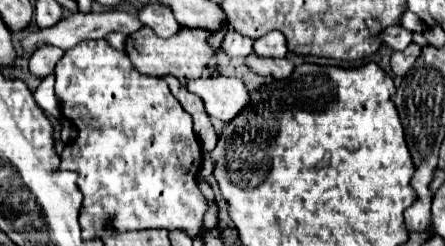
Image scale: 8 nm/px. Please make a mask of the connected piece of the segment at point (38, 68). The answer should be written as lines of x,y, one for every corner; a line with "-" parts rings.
39,46
33,52
31,60
29,60
31,74
41,76
41,78
47,76
47,74
51,74
53,68
55,68
55,64
61,60
61,56
63,56
63,50
61,48
55,48
55,46

